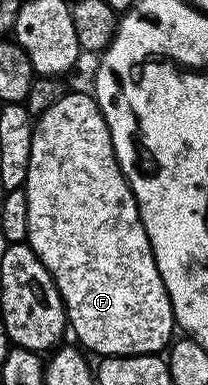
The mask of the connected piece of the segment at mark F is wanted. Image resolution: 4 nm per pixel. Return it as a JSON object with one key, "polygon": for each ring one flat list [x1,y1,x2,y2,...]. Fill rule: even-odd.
{"polygon":[[68,91,66,96,53,102,53,106,49,106,49,110,45,110,37,117,35,133,33,134,33,150,29,150,29,174,27,175,25,191,29,202,29,230,27,231,26,243,31,245,31,249,35,251,37,258,45,266,45,270,49,270,49,274,63,299,63,309,67,311,70,331,72,333,75,331,76,338,80,340,78,343,88,353,96,352,96,357,99,358,105,356,150,356,162,353,172,343,171,331,176,331,177,328,173,306,169,302,165,282,157,270,157,262,153,258,151,243,139,217,139,207,135,201,135,195,117,162,117,154,113,150,113,138,109,134,105,114,101,114,94,95,87,93,86,96,83,92]]}

